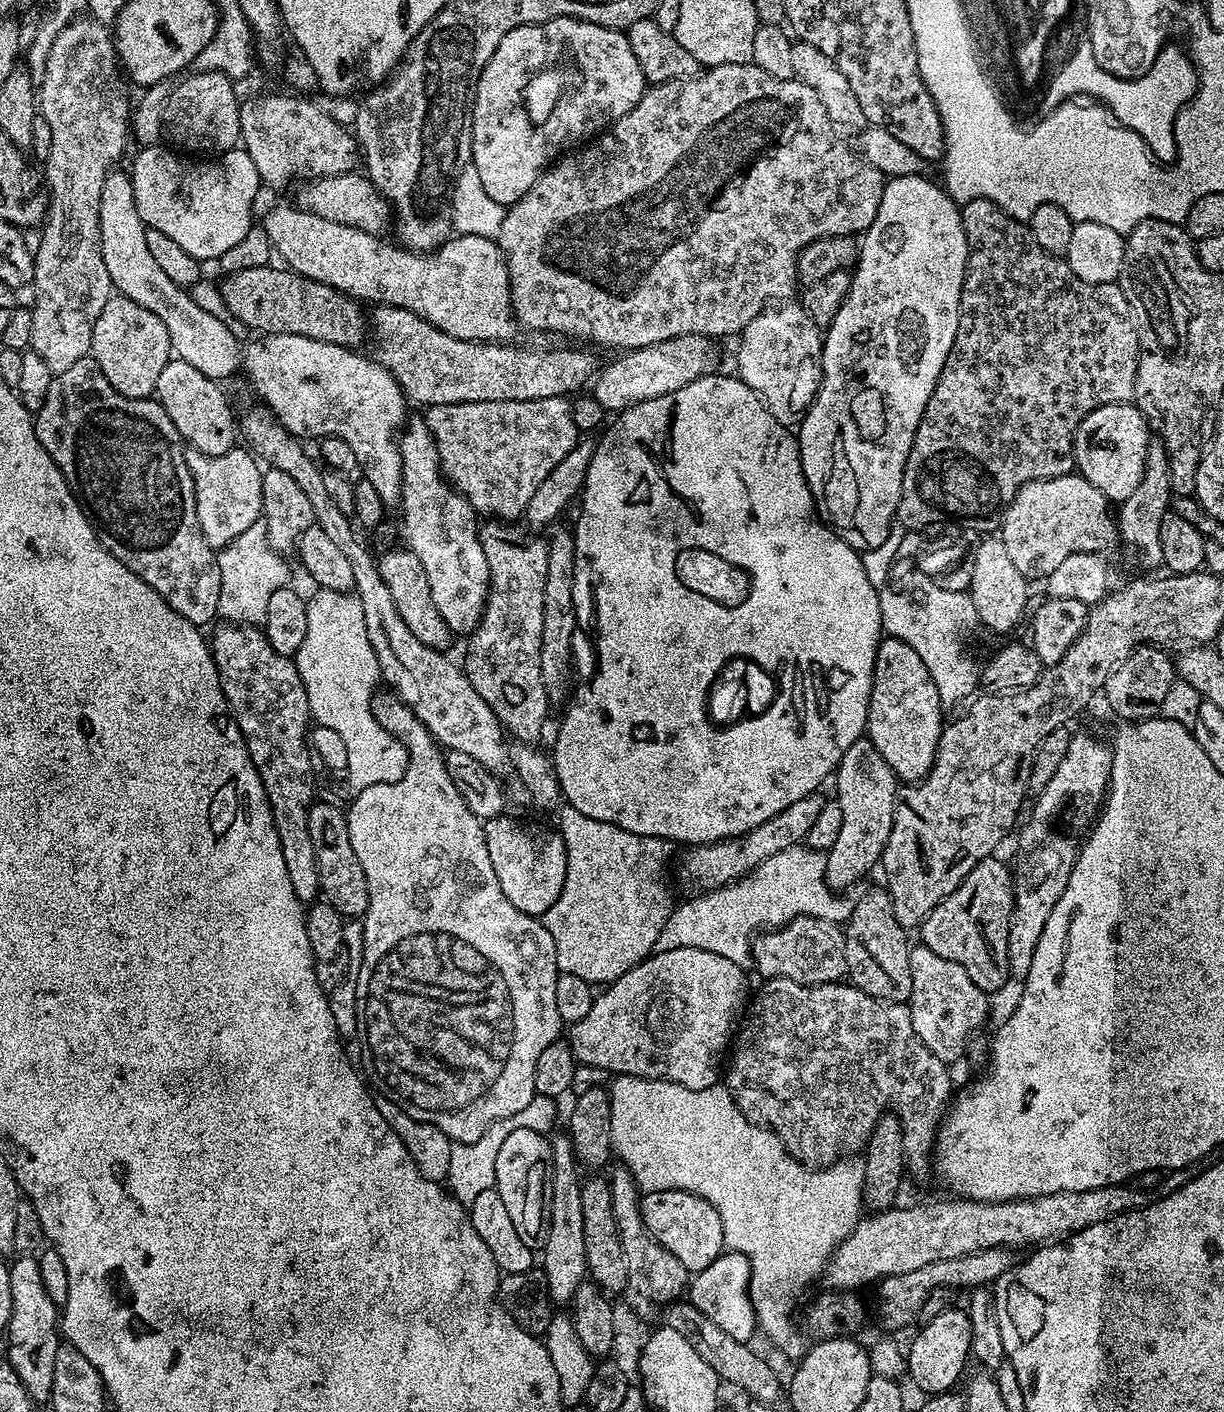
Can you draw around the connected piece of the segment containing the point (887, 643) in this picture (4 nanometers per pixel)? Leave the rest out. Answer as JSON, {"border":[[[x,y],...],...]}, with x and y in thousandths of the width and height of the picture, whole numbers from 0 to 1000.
{"border":[[[730,450],[720,453],[714,469],[708,521],[724,537],[724,542],[730,545],[733,553],[751,554],[761,544],[773,512],[770,504],[773,501],[766,494],[766,486],[763,486],[763,480],[750,462]]]}

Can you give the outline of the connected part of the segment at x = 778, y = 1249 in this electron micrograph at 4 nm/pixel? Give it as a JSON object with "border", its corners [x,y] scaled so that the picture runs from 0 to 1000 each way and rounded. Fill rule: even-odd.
{"border":[[[504,761],[501,765],[503,766],[498,770],[497,777],[502,821],[520,835],[520,841],[524,845],[557,843],[573,847],[587,857],[592,866],[592,885],[605,887],[612,892],[614,900],[612,918],[620,943],[624,943],[642,960],[648,962],[656,960],[658,947],[651,936],[650,938],[647,936],[647,931],[654,920],[659,916],[660,911],[672,904],[673,898],[684,882],[704,863],[703,856],[707,855],[705,821],[686,820],[681,824],[664,829],[643,815],[630,799],[609,792],[601,782],[601,777],[592,769],[564,772],[547,765],[529,765],[524,762]]]}

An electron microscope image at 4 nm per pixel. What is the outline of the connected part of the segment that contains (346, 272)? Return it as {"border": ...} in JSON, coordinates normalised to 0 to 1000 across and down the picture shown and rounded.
{"border":[[[241,146],[221,148],[214,156],[214,161],[221,169],[223,179],[230,181],[233,184],[230,185],[238,192],[282,207],[292,214],[301,212],[304,217],[335,220],[371,239],[390,242],[415,242],[419,240],[417,238],[421,237],[422,230],[420,229],[415,203],[415,186],[412,185],[412,178],[403,169],[373,166],[355,178],[334,178],[323,172],[316,173],[310,167],[289,160],[269,157],[266,154],[260,154],[260,152],[248,150]]]}

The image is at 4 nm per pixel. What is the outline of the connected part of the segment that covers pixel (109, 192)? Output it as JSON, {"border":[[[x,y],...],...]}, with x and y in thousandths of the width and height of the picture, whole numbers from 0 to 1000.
{"border":[[[92,120],[88,123],[87,126],[83,129],[83,139],[80,140],[83,186],[87,186],[87,192],[90,194],[92,205],[97,209],[106,211],[106,214],[113,214],[113,217],[123,220],[123,222],[127,222],[132,227],[132,231],[136,231],[136,237],[139,237],[139,245],[143,254],[155,256],[155,259],[158,259],[158,262],[165,262],[168,268],[183,271],[185,266],[191,266],[196,261],[197,239],[190,236],[171,220],[165,220],[151,205],[139,200],[137,195],[130,190],[128,184],[119,177],[119,161],[113,152],[113,146],[109,146],[109,132],[107,124],[104,121],[98,121]]]}

